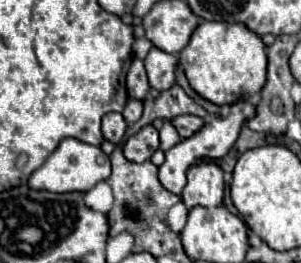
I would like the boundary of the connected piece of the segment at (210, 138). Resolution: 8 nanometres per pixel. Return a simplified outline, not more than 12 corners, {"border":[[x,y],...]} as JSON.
{"border":[[237,101],[165,153],[159,181],[181,195],[189,165],[219,159],[255,117]]}

